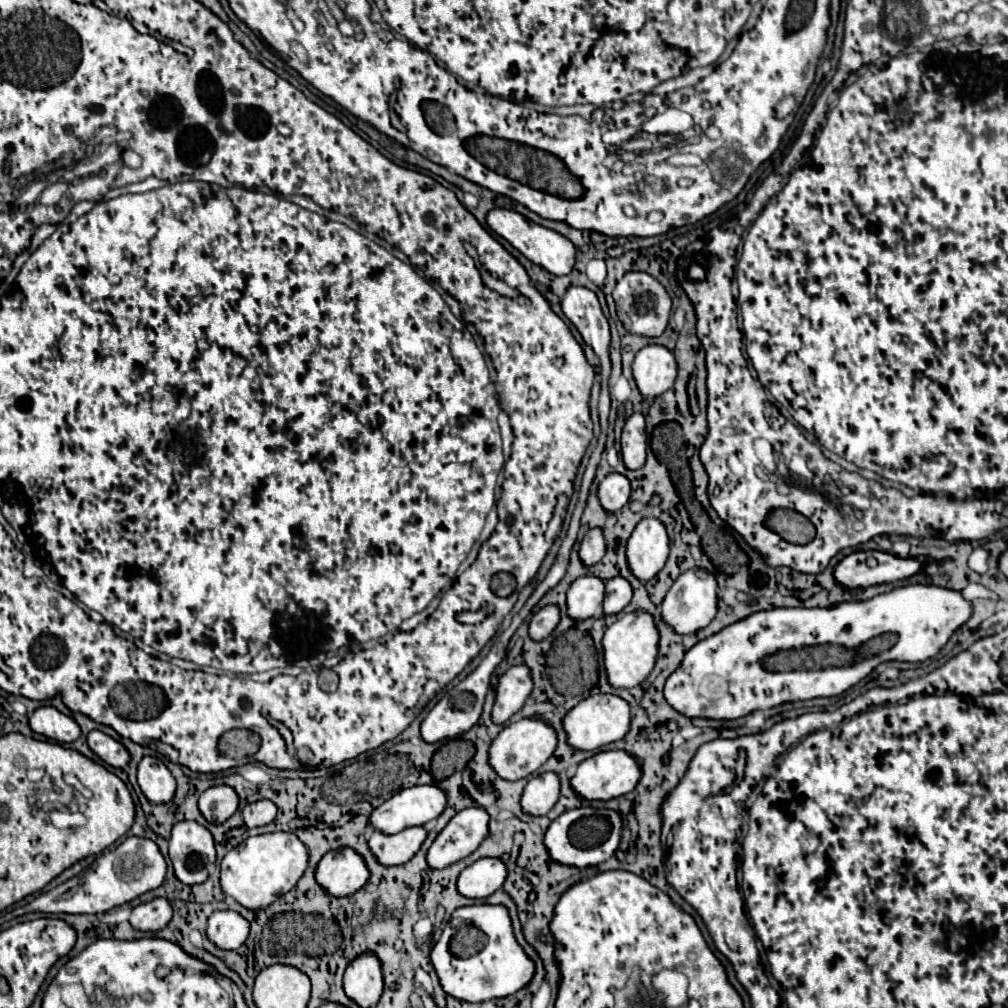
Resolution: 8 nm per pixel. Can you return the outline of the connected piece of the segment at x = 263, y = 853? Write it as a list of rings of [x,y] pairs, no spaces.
[[[274,832],[262,836],[250,836],[246,842],[232,848],[222,858],[220,884],[226,896],[232,896],[244,908],[262,910],[268,908],[274,900],[290,892],[294,884],[300,880],[308,864],[306,846],[298,840],[296,834],[290,832]]]

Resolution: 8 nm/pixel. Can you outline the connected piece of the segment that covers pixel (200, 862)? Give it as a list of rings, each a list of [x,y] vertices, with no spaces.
[[[184,820],[174,824],[168,856],[174,866],[174,874],[182,884],[194,886],[208,878],[210,866],[216,862],[214,838],[208,828]]]

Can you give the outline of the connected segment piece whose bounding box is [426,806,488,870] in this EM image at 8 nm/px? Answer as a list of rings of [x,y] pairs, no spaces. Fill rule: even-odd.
[[[484,808],[460,810],[428,848],[426,862],[434,870],[448,868],[470,856],[488,836],[488,814]]]

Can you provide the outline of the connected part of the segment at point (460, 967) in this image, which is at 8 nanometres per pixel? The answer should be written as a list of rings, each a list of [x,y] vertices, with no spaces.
[[[490,904],[458,908],[432,948],[430,960],[442,990],[456,1000],[472,1004],[506,998],[524,988],[534,974],[532,960],[528,960],[512,934],[508,910],[504,906]]]

